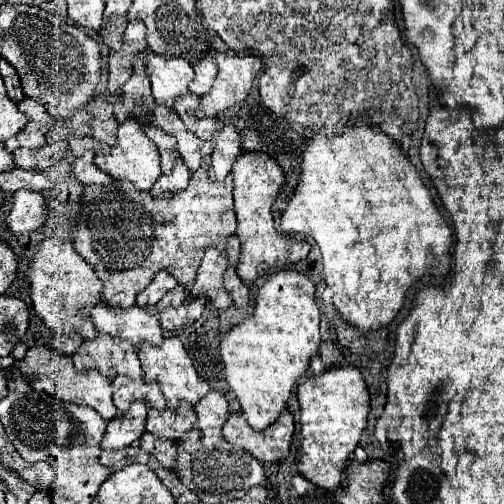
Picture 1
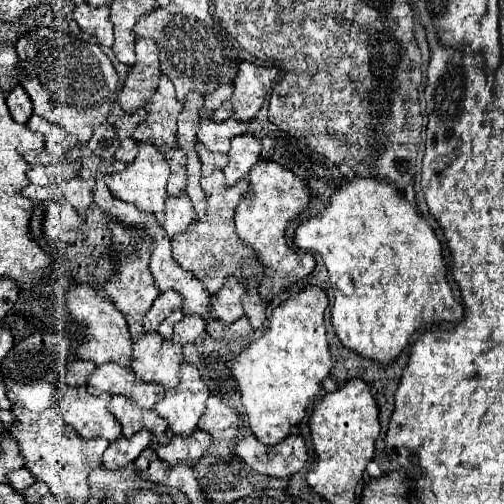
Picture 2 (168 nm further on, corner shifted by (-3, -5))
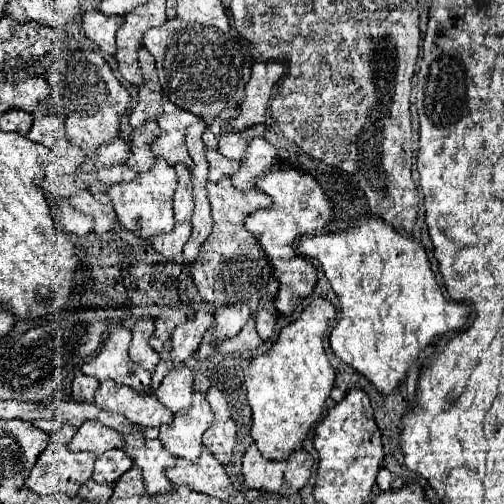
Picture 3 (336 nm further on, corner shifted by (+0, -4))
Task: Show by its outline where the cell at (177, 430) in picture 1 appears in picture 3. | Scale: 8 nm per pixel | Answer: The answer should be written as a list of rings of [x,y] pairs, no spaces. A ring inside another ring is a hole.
[[[206,446],[198,464],[190,464],[184,458],[176,458],[176,466],[170,468],[166,474],[176,486],[186,486],[194,492],[204,492],[218,500],[226,500],[228,496],[226,502],[232,502],[232,484],[226,476],[226,470]]]

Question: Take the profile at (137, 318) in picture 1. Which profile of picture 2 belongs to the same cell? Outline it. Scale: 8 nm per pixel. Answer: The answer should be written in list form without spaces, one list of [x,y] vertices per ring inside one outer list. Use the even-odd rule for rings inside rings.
[[[145,331],[133,343],[131,367],[139,379],[175,387],[179,383],[179,365],[183,363],[183,349],[179,343],[163,339],[157,331]]]

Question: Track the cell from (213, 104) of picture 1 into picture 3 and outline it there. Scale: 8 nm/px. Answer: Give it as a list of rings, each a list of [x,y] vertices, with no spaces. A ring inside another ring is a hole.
[[[280,62],[254,64],[252,78],[246,84],[246,100],[240,106],[240,116],[230,122],[228,132],[242,132],[250,126],[264,124],[268,100],[282,74],[284,74],[284,66]]]

